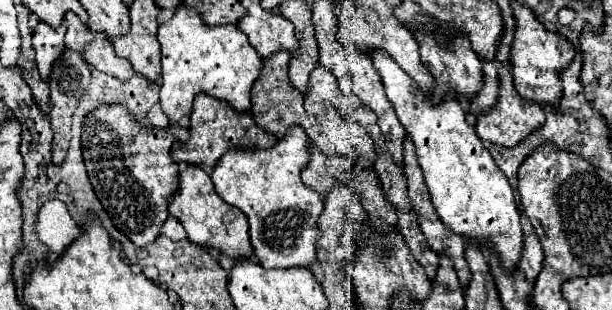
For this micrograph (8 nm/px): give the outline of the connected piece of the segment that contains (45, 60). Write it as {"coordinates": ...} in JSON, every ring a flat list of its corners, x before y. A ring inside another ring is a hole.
{"coordinates":[[39,23,33,33,33,49,37,51,37,67,43,81,47,81,47,77,51,75,51,67,65,51,65,41,63,41,65,33,67,33,65,25,53,29,47,23]]}

